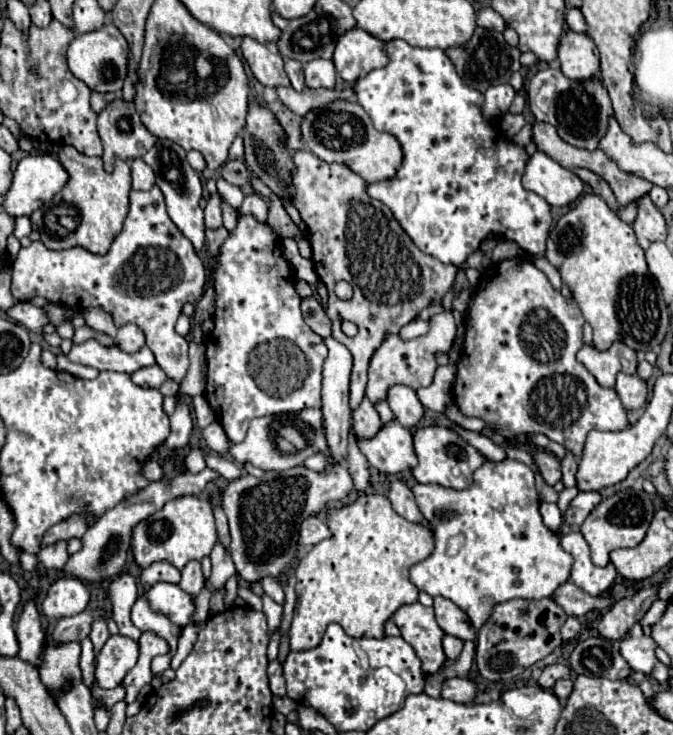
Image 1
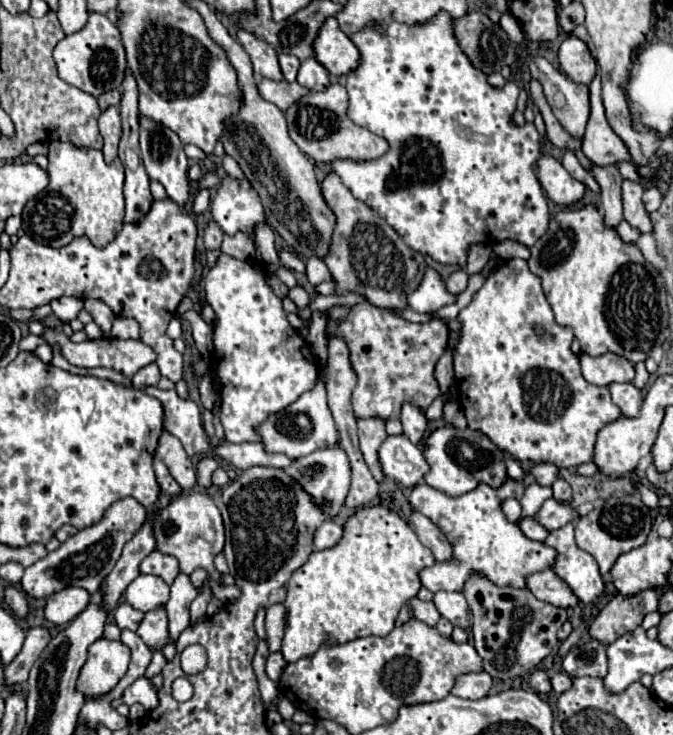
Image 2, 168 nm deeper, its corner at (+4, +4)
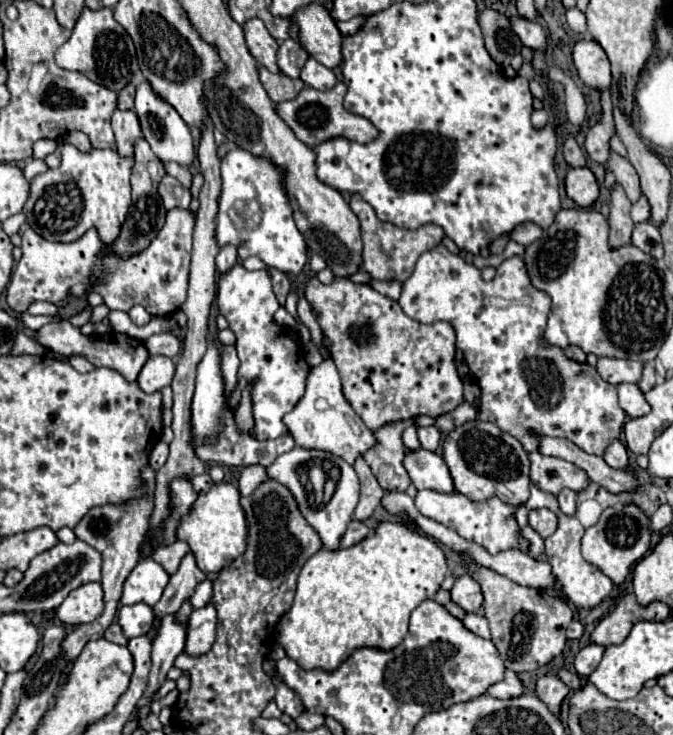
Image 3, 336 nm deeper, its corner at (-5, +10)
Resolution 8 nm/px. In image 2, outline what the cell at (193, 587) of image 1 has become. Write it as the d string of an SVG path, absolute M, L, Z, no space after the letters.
M178 574L178 578L172 584L170 600L166 606L168 612L168 630L170 630L170 640L178 640L180 630L190 624L190 602L196 598L196 588L190 582L188 574Z

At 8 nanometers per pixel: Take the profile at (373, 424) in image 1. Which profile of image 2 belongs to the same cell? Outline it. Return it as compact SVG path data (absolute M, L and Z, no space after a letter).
M360 418L358 420L358 438L360 438L360 450L364 454L364 460L370 466L374 478L380 482L382 470L380 470L376 452L380 448L380 442L384 442L384 438L386 438L384 420L380 420L380 418Z

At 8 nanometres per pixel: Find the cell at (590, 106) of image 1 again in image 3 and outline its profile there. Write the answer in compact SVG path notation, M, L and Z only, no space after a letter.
M511 16L509 18L513 32L521 38L521 42L533 50L543 50L545 46L545 32L535 20L527 20L523 16Z

